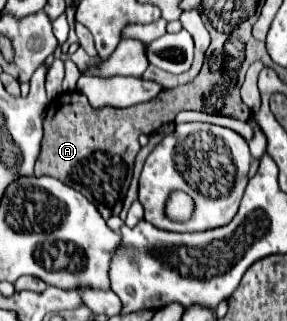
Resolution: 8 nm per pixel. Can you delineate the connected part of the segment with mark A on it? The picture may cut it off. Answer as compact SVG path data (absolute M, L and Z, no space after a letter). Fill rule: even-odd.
M216 62L204 68L204 72L200 72L192 82L172 90L164 90L154 100L130 108L104 106L96 110L88 104L88 98L78 90L60 94L50 102L44 118L44 140L42 152L36 162L36 176L52 176L76 188L80 194L92 200L92 204L96 204L104 220L108 220L114 214L118 216L132 180L134 158L140 150L138 136L152 134L160 126L174 122L178 114L176 108L180 108L180 112L204 110L204 100L212 92L218 92L224 78L228 78L222 64L224 62Z

